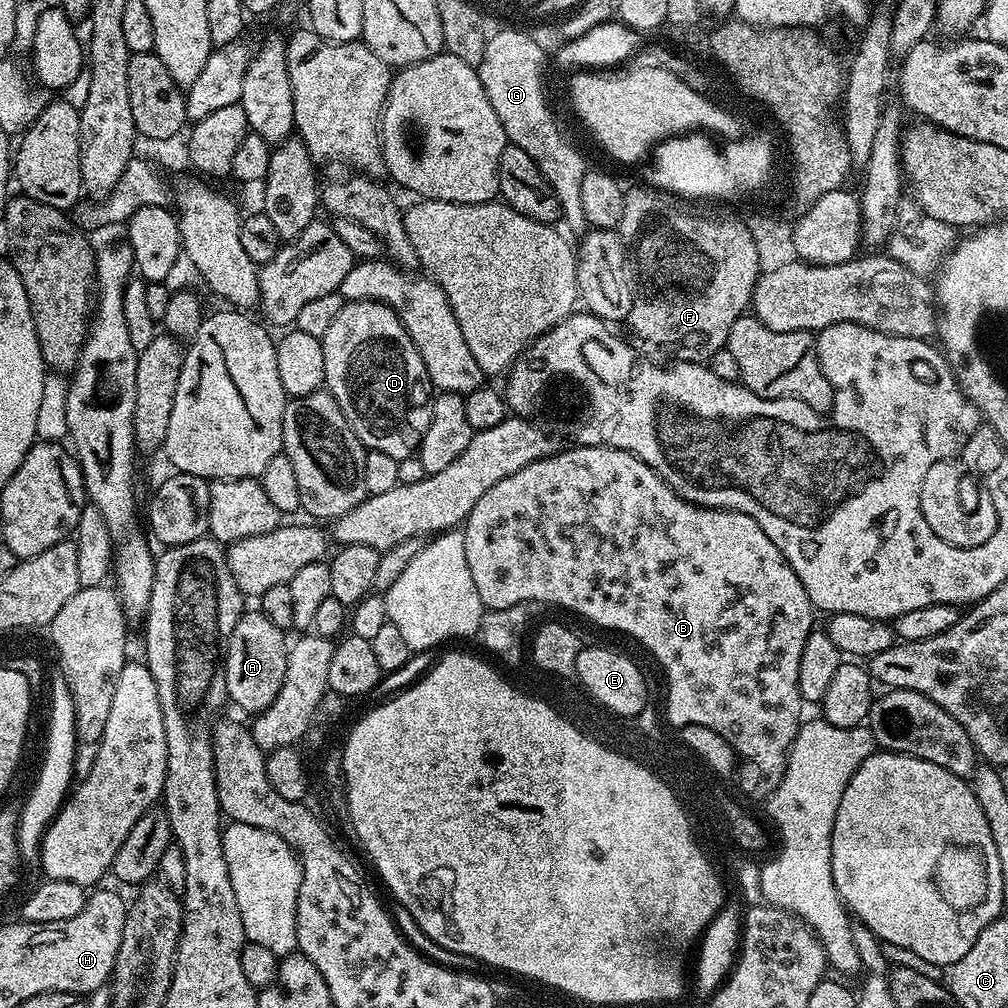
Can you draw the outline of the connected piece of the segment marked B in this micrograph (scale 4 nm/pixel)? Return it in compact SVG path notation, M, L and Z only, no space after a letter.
M569 446L570 448L557 450L551 456L546 458L538 458L534 462L530 462L530 466L522 466L522 470L518 470L518 474L510 474L510 478L502 478L502 482L498 482L495 486L490 486L490 490L486 490L486 494L482 494L482 498L478 498L478 502L474 502L474 510L470 510L468 519L462 525L464 541L466 542L466 564L470 566L470 574L474 577L474 586L478 586L478 598L482 598L485 609L498 609L514 606L516 603L524 603L527 600L540 602L545 606L557 604L560 608L569 608L572 612L577 612L580 616L585 616L592 624L597 624L600 628L613 628L616 632L625 632L628 636L633 636L638 643L644 648L652 651L652 656L658 663L664 667L664 672L668 675L668 720L667 722L673 729L680 729L686 726L702 726L708 727L712 731L716 731L722 739L727 740L735 749L735 754L741 761L748 763L748 768L752 771L752 780L748 780L744 784L744 792L754 799L763 801L772 795L773 788L778 786L778 782L784 777L784 771L788 765L788 752L792 749L794 738L798 734L802 723L802 715L800 716L800 706L802 707L802 699L799 692L798 672L799 659L802 658L802 650L806 644L808 635L814 629L812 623L812 615L814 609L810 598L806 594L806 590L802 586L802 582L798 578L798 574L794 574L794 570L786 562L786 558L782 558L782 554L778 550L778 546L774 546L774 542L770 542L770 538L766 538L762 526L758 526L758 522L754 522L754 518L750 518L741 512L732 512L728 508L701 508L698 504L692 504L689 500L684 500L674 489L666 483L646 462L642 462L634 454L628 453L626 450L616 448L589 448L579 446Z

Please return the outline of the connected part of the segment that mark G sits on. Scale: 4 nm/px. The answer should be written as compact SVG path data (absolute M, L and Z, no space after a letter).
M519 27L507 28L501 36L496 36L488 47L484 65L480 67L480 81L482 90L486 90L486 98L490 98L490 106L494 106L494 114L498 114L498 122L502 122L502 130L506 134L508 143L526 150L530 158L542 170L546 182L554 190L560 203L560 215L563 223L568 223L577 234L583 233L589 227L586 214L582 214L582 178L586 171L584 160L580 152L560 133L556 120L552 117L552 108L544 97L544 48L532 36L519 32Z

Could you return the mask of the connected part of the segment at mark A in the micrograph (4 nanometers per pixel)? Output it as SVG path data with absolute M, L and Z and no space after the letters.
M259 610L245 611L240 621L234 626L230 638L226 642L224 652L224 673L226 674L226 690L228 699L234 705L237 704L244 712L259 714L267 710L270 702L278 698L278 690L282 690L282 678L286 678L286 658L288 657L289 641L286 639L285 629L274 626L270 618L266 618Z

